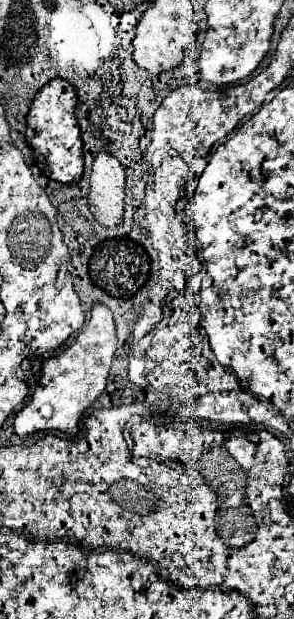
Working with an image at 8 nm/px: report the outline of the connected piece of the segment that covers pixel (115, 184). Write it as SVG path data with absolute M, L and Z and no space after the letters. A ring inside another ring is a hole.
M99 151L93 159L91 181L89 181L89 209L93 217L105 225L113 227L123 219L123 199L125 199L125 171L115 155Z

